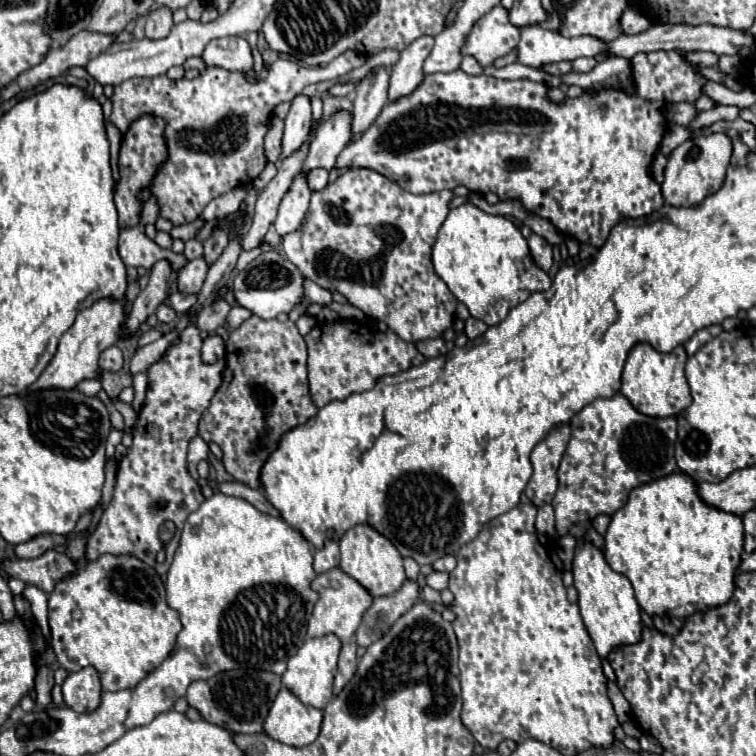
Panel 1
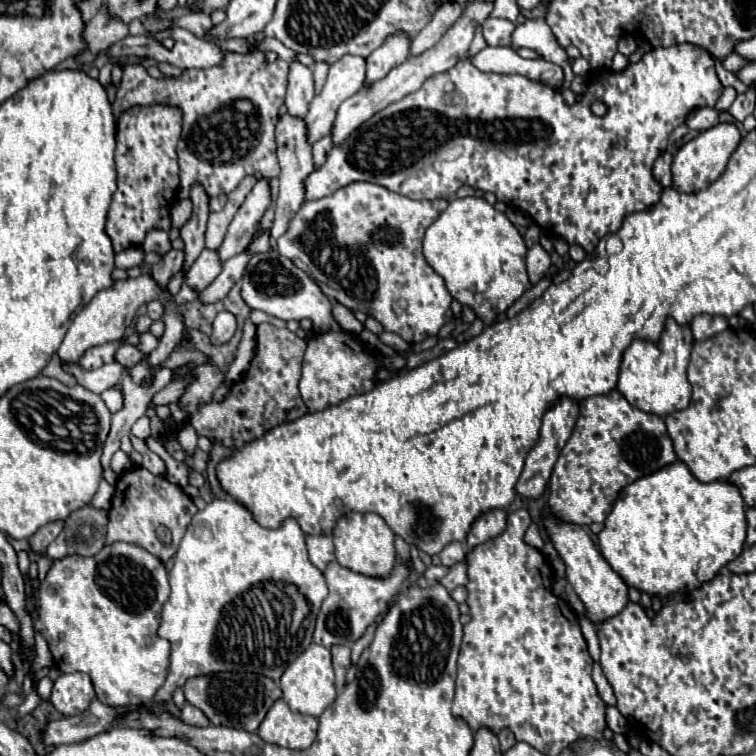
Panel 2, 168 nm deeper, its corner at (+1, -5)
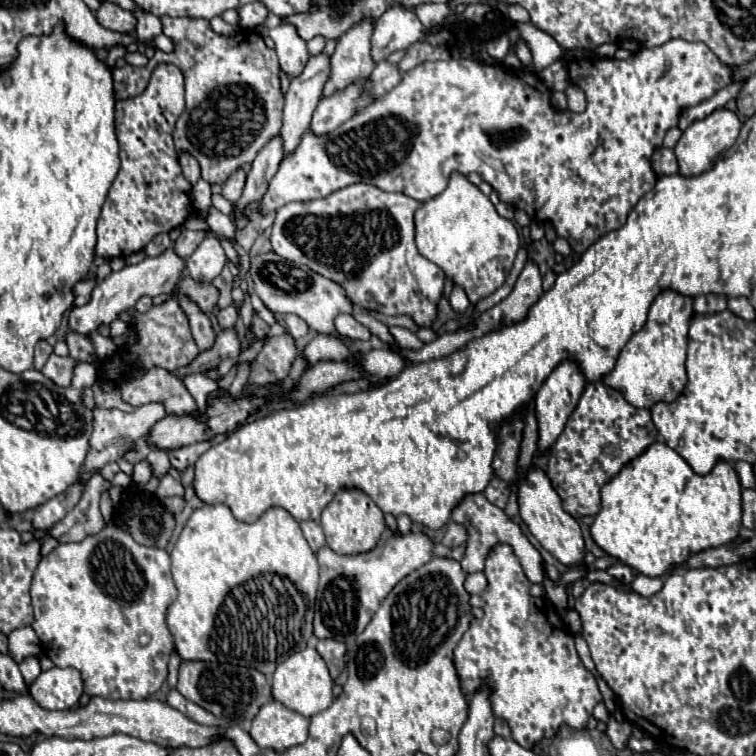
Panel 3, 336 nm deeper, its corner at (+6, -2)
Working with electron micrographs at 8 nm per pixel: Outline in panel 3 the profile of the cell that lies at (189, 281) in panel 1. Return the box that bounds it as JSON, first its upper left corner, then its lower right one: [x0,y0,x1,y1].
[185,237,227,283]

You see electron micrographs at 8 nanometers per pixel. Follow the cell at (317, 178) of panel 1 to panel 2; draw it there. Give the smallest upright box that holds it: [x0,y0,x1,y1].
[314,134,332,168]

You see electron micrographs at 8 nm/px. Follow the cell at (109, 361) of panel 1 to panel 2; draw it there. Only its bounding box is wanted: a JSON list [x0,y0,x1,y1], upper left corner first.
[80,342,116,370]

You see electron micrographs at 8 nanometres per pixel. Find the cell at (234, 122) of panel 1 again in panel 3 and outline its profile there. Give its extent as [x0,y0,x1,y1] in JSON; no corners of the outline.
[113,17,283,185]

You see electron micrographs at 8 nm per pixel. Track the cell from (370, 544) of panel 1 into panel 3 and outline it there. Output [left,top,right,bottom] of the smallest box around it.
[321,489,385,555]

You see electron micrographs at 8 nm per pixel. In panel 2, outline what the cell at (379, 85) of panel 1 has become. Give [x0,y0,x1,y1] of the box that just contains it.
[366,32,410,84]

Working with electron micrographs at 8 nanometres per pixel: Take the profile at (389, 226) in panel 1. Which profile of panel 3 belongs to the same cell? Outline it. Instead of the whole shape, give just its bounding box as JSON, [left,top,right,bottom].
[271,183,445,327]

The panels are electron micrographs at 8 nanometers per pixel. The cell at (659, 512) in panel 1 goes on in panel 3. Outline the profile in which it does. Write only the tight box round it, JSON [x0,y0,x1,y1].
[591,441,741,577]

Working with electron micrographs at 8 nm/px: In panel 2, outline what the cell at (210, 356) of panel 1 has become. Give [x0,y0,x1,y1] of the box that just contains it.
[212,312,236,344]

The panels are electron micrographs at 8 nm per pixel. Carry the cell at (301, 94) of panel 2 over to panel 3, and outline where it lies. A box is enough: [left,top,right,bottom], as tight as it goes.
[258,25,309,79]

